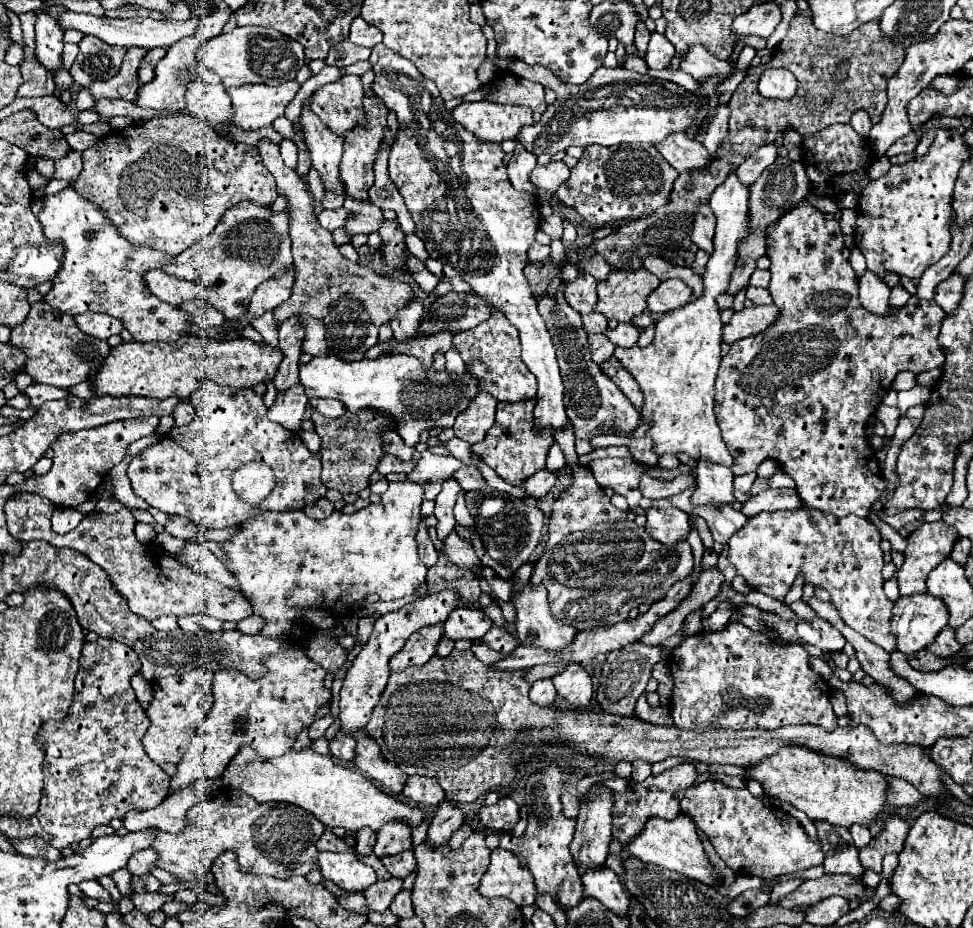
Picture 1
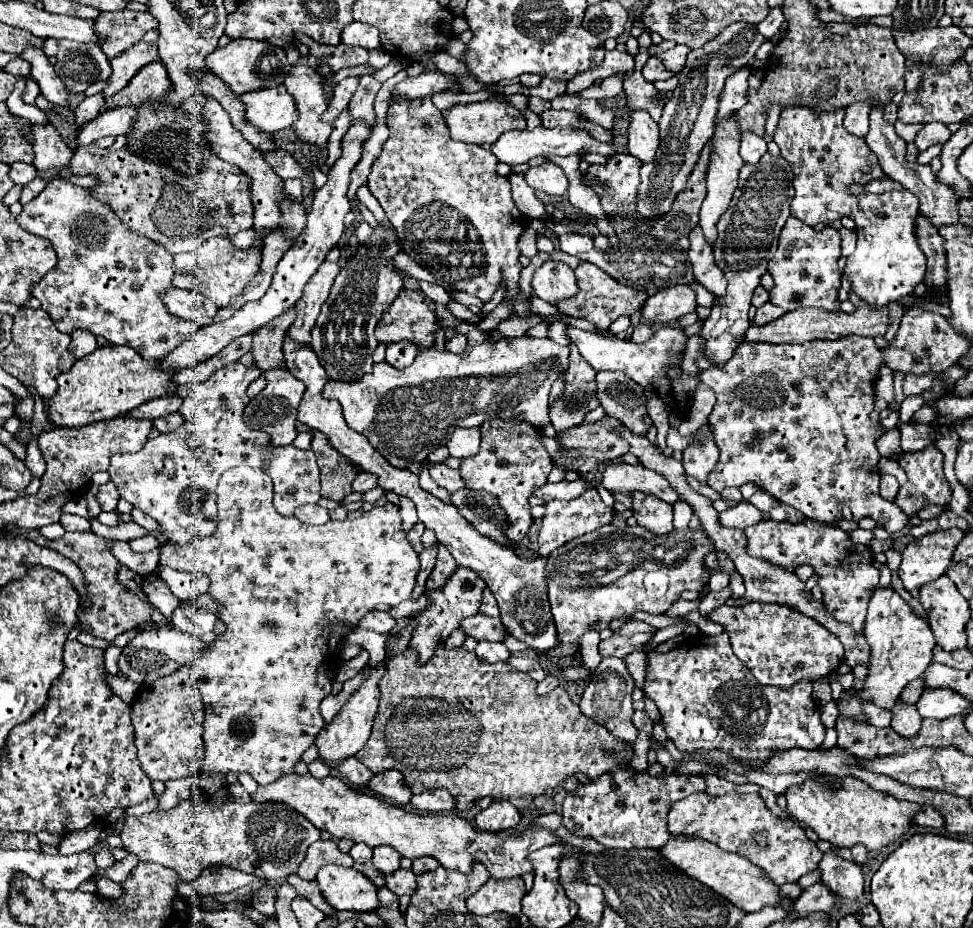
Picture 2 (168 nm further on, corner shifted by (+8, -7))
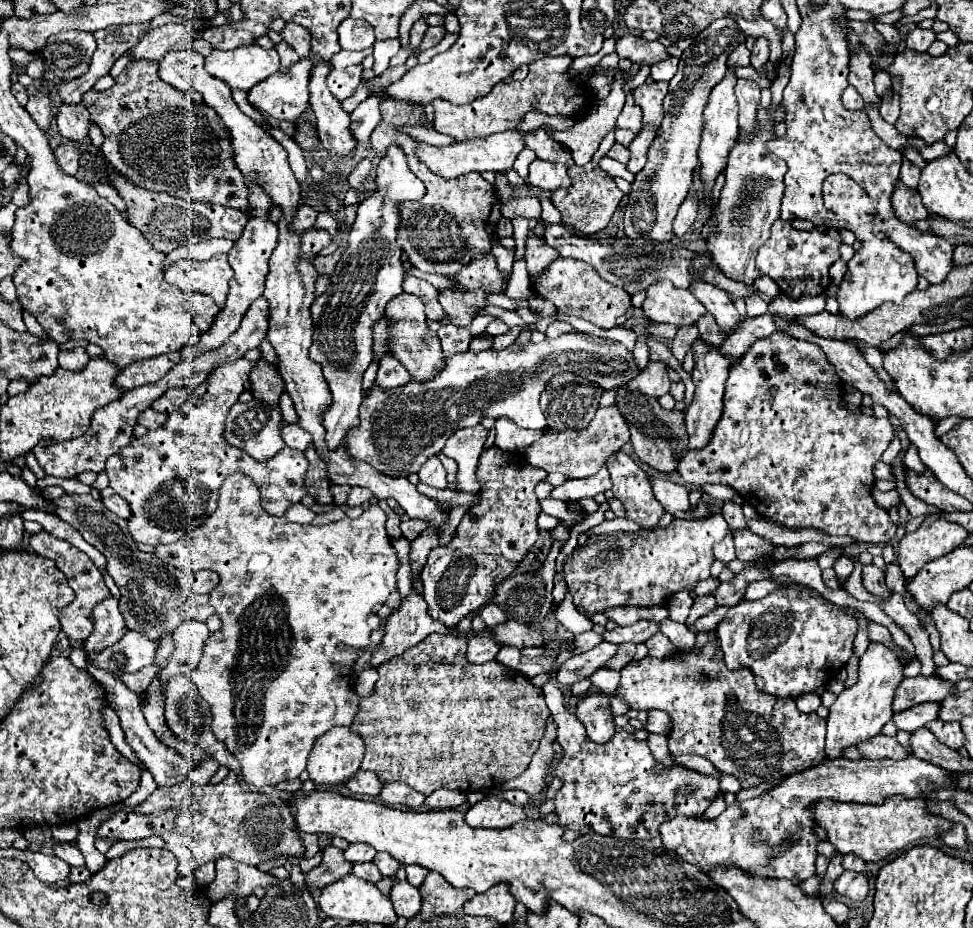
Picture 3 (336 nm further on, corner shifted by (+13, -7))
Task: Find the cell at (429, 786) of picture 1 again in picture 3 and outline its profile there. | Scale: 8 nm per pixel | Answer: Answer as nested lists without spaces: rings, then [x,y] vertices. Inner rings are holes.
[[[439,789],[435,793],[431,793],[425,799],[425,805],[431,809],[457,809],[463,801],[467,799],[467,795],[463,791],[451,791],[451,789]]]

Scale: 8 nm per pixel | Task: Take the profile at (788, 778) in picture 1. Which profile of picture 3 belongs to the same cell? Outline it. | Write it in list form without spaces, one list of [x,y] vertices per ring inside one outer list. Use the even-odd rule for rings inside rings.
[[[901,795],[885,799],[881,805],[867,805],[867,803],[837,803],[837,801],[819,801],[813,807],[817,823],[827,831],[829,841],[837,851],[853,853],[863,861],[883,861],[891,853],[903,851],[909,843],[919,839],[939,837],[941,833],[949,831],[953,823],[941,815],[931,813],[925,809],[925,799],[903,799]]]

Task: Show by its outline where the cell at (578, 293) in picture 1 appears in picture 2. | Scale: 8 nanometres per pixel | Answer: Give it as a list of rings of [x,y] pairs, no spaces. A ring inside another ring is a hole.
[[[552,259],[546,261],[540,269],[536,269],[532,287],[534,287],[534,293],[548,303],[570,299],[578,291],[574,271],[568,265]]]

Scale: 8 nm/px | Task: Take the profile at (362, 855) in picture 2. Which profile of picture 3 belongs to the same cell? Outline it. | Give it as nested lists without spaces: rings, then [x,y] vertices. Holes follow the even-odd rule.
[[[357,843],[357,845],[349,845],[349,849],[345,851],[345,859],[351,863],[365,863],[365,861],[373,861],[375,857],[375,849],[365,845],[365,843]]]

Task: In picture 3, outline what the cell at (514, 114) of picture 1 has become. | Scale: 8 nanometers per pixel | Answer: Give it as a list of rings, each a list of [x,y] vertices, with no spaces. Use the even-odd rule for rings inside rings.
[[[561,55],[561,57],[545,57],[539,61],[529,63],[529,75],[525,77],[525,81],[511,81],[511,83],[497,83],[489,95],[461,107],[453,107],[453,103],[445,103],[443,99],[435,99],[433,107],[435,107],[435,121],[433,121],[433,129],[449,135],[457,141],[463,139],[475,139],[475,137],[487,137],[491,133],[499,133],[499,131],[507,131],[507,129],[517,129],[519,121],[523,119],[523,115],[527,111],[541,111],[547,115],[561,115],[561,117],[569,117],[569,119],[579,119],[585,113],[585,105],[587,109],[593,105],[593,97],[587,89],[587,85],[579,85],[577,79],[569,77],[569,67],[571,67],[573,59],[569,55]]]

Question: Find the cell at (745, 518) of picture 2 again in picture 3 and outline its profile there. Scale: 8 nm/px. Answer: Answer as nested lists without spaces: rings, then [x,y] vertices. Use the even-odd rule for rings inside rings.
[[[711,515],[707,519],[675,519],[665,529],[647,529],[641,533],[627,533],[617,531],[609,535],[589,537],[583,545],[575,547],[575,551],[565,559],[563,573],[567,587],[573,595],[575,605],[585,607],[589,613],[603,613],[607,607],[615,605],[633,605],[633,607],[651,607],[663,603],[669,595],[677,591],[693,591],[693,587],[709,579],[709,567],[713,563],[711,547],[721,541],[729,533],[729,527],[723,519],[723,515]]]

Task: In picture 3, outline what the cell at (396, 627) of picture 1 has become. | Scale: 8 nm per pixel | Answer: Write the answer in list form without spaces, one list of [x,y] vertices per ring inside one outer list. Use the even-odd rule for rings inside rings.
[[[333,727],[317,739],[309,755],[309,779],[321,785],[345,785],[361,767],[365,743],[349,727]]]

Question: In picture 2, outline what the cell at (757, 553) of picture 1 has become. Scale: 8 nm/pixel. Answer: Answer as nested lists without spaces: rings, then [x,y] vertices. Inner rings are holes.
[[[812,519],[800,523],[790,521],[760,521],[744,529],[746,535],[746,553],[758,559],[764,559],[772,565],[780,565],[788,571],[794,571],[798,565],[812,565],[814,575],[818,577],[818,587],[824,593],[824,607],[840,623],[850,623],[858,635],[862,635],[866,609],[874,587],[878,585],[880,571],[874,567],[872,551],[866,545],[856,545],[850,533],[842,531],[836,525],[824,525]]]

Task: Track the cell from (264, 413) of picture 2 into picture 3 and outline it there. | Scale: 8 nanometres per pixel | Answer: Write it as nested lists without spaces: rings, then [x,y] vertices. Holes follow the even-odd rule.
[[[251,399],[249,403],[237,403],[225,419],[225,439],[229,445],[245,451],[247,455],[251,455],[257,461],[271,459],[273,455],[279,453],[279,449],[285,447],[285,443],[281,439],[279,419],[281,419],[281,413],[261,401]]]

